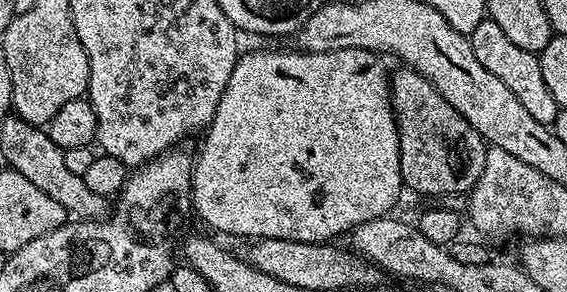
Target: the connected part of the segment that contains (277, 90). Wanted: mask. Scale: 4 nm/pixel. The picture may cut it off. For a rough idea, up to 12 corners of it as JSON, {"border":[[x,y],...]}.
{"border":[[367,49],[244,52],[191,171],[231,237],[327,243],[405,186]]}

